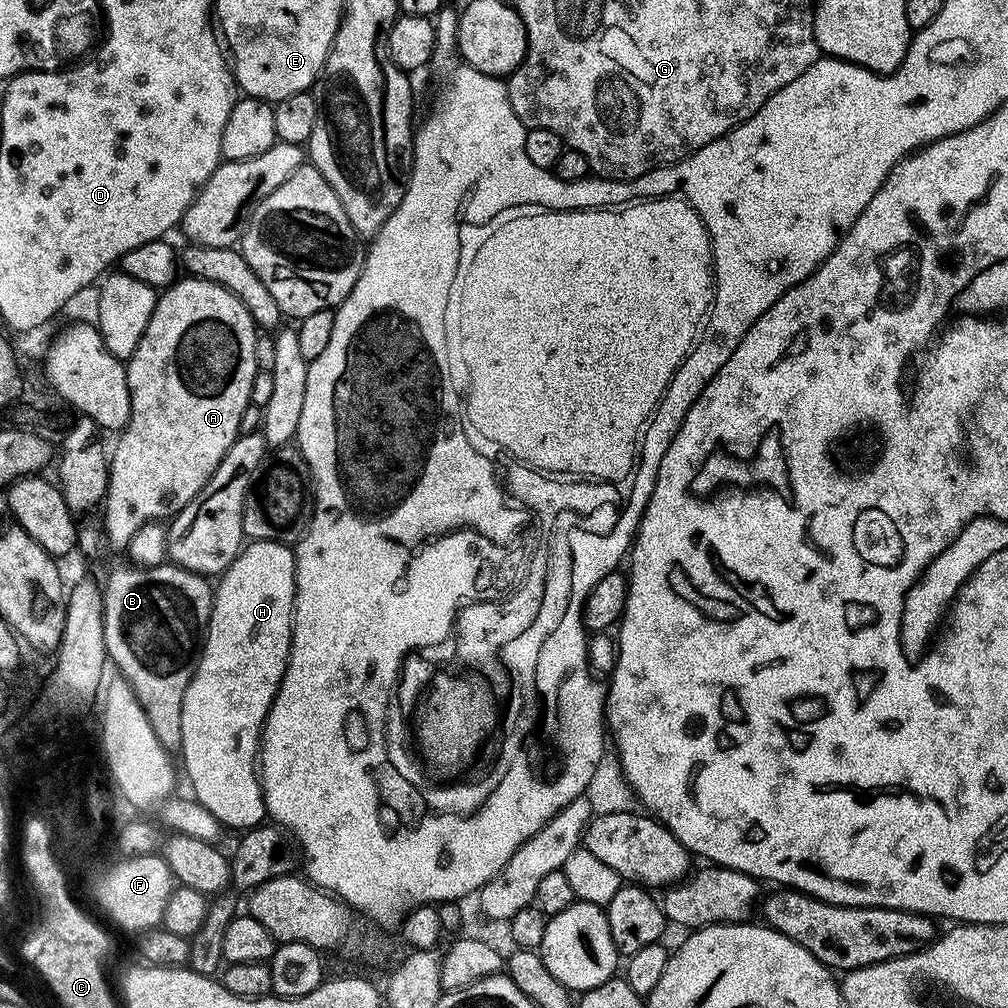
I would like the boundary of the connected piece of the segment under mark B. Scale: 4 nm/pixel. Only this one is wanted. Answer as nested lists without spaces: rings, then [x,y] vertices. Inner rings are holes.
[[[171,562],[153,568],[127,567],[114,569],[102,580],[104,645],[108,660],[128,680],[158,742],[172,754],[182,742],[182,698],[200,661],[214,588],[209,577]]]

